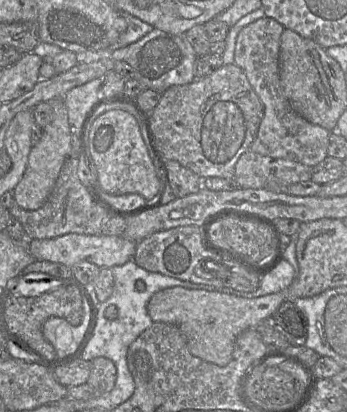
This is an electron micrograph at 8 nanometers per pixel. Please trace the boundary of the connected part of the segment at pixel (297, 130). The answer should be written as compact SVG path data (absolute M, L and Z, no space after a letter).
M264 16L244 26L236 38L234 64L243 70L264 107L263 118L250 150L314 167L328 156L330 131L298 115L283 93L279 74L279 49L283 30L284 26L278 21Z

